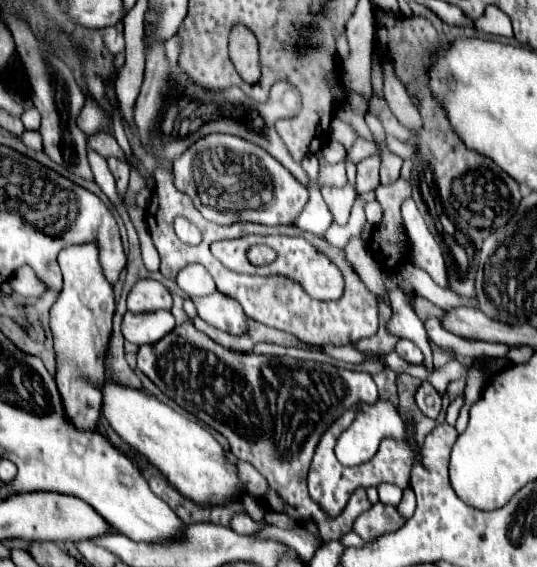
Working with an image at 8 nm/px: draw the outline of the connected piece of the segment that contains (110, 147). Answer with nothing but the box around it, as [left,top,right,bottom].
[88,134,124,158]

